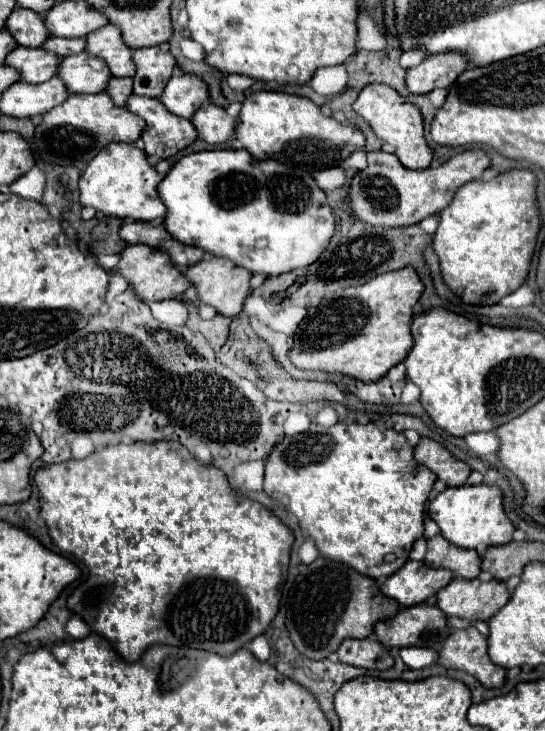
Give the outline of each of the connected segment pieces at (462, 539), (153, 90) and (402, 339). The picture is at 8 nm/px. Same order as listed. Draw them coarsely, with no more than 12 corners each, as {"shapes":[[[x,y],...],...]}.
{"shapes":[[[495,486],[445,488],[427,516],[457,548],[511,542]],[[159,46],[133,50],[133,94],[159,98],[175,58]],[[411,266],[307,310],[293,366],[379,380],[411,350]]]}

